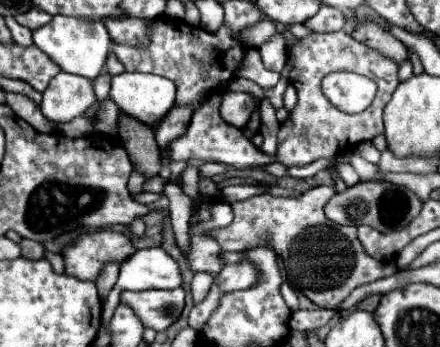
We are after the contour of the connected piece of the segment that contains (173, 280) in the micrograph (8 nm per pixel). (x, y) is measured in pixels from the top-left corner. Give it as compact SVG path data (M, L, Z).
M140 249L136 255L120 265L120 277L106 299L104 319L118 307L118 297L124 289L144 291L144 289L176 289L182 285L182 273L178 263L162 249Z

